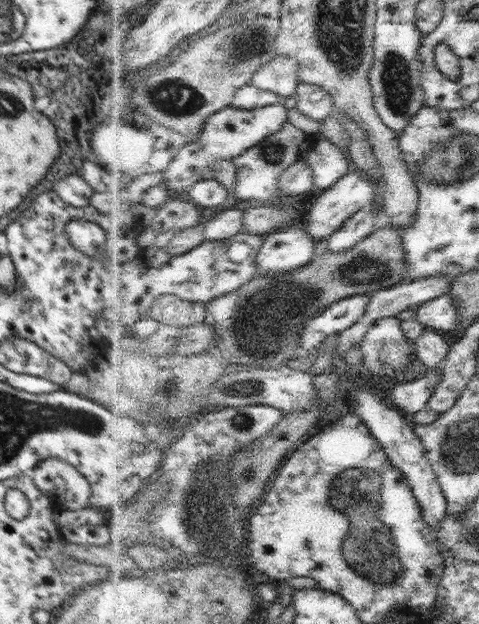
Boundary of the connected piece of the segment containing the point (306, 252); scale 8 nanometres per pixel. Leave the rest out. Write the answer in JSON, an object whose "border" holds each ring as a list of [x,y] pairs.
{"border":[[[295,222],[289,227],[266,235],[258,255],[262,273],[275,275],[309,265],[315,258],[316,239],[309,233],[308,223]]]}

